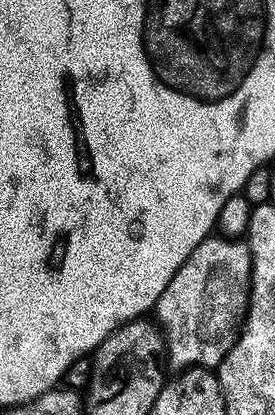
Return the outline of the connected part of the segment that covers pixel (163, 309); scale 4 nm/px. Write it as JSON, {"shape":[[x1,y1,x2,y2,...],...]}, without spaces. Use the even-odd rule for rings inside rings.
{"shape":[[209,235,178,267,174,279,166,283,166,291,156,300,154,310,166,342,166,361,173,370,183,371,193,367,217,367,235,343,238,326,246,309,246,295,252,285,252,253,247,240,229,239,223,235]]}

